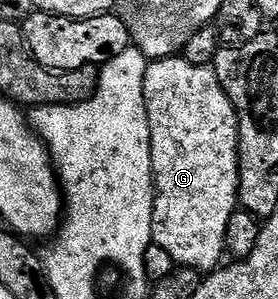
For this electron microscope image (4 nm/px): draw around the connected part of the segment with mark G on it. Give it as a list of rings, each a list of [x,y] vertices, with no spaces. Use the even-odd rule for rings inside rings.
[[[185,56],[164,57],[161,61],[150,61],[144,79],[144,99],[147,103],[148,123],[151,125],[151,163],[154,172],[154,214],[152,215],[153,244],[162,248],[178,267],[210,271],[219,266],[224,258],[228,219],[232,219],[238,203],[238,112],[218,80],[218,74],[207,66],[194,66]]]

